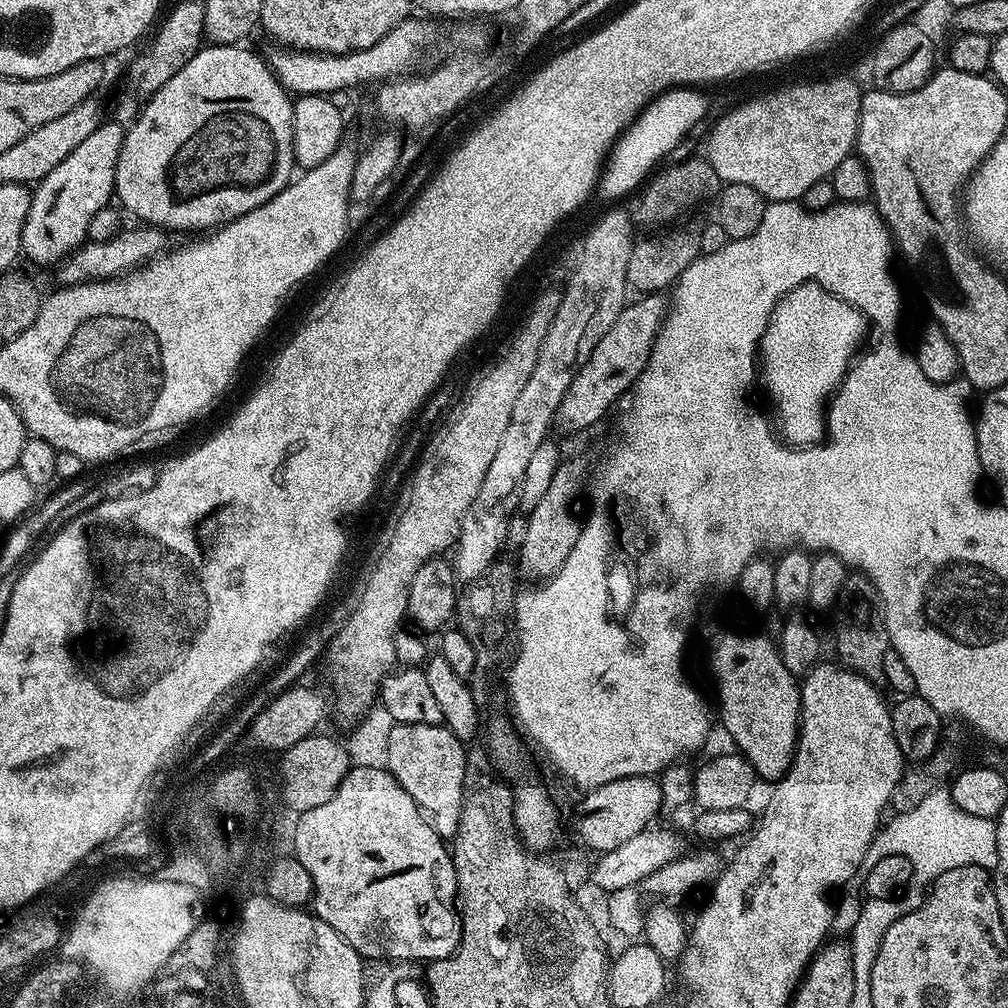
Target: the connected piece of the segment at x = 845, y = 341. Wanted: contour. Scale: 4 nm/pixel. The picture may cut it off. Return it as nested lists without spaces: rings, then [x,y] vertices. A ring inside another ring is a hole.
[[[800,284],[778,301],[758,345],[758,364],[762,369],[762,384],[764,380],[764,388],[776,411],[775,427],[778,432],[780,427],[779,435],[789,445],[815,446],[825,439],[826,409],[861,351],[867,332],[869,335],[870,324],[863,314],[842,298],[830,294],[821,284]]]

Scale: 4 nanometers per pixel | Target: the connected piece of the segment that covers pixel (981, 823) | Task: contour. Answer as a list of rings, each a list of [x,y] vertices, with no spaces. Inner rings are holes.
[[[941,786],[914,810],[896,812],[893,820],[883,825],[873,838],[871,846],[866,850],[863,862],[860,863],[860,872],[866,873],[870,866],[876,865],[882,857],[890,854],[902,854],[907,858],[910,866],[916,864],[916,871],[912,873],[920,884],[933,885],[936,879],[946,870],[955,870],[958,866],[982,866],[995,869],[998,862],[998,842],[996,841],[995,820],[983,820],[966,814],[966,810],[958,810],[954,806],[954,798],[947,787]]]

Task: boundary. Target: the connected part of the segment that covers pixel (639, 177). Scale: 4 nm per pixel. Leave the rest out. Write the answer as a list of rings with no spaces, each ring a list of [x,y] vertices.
[[[674,86],[656,96],[614,143],[597,180],[597,197],[608,202],[616,200],[610,203],[618,202],[618,199],[641,187],[660,164],[660,158],[668,155],[707,114],[708,98],[702,92],[705,91],[694,86]]]

